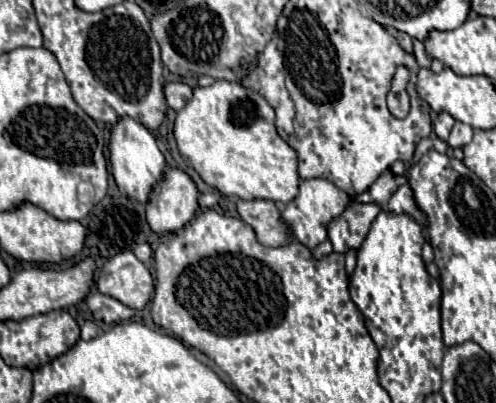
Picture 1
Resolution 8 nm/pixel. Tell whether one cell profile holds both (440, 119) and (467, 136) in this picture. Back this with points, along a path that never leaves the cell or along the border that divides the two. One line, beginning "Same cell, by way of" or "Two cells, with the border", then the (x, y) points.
Two cells, with the border (446, 141), (449, 137), (449, 134), (451, 133), (451, 128), (453, 128), (453, 124), (455, 124), (456, 121)

